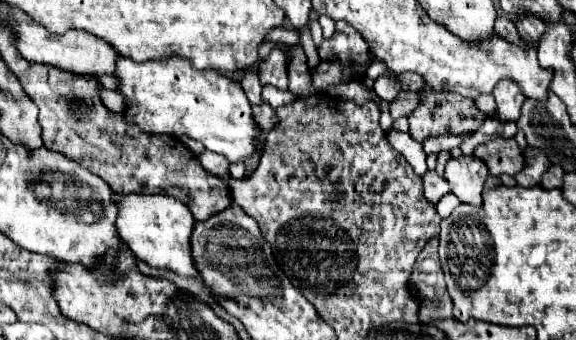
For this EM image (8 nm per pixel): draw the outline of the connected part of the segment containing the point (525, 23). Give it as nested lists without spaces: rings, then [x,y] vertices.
[[[525,16],[525,18],[519,18],[515,20],[515,28],[517,28],[517,34],[525,40],[525,42],[539,42],[539,36],[543,34],[543,20],[537,18],[537,16]]]

